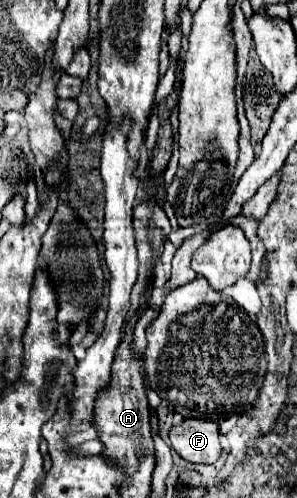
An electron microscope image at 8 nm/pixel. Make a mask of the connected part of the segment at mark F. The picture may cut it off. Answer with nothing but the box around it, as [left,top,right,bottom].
[169,418,221,464]

